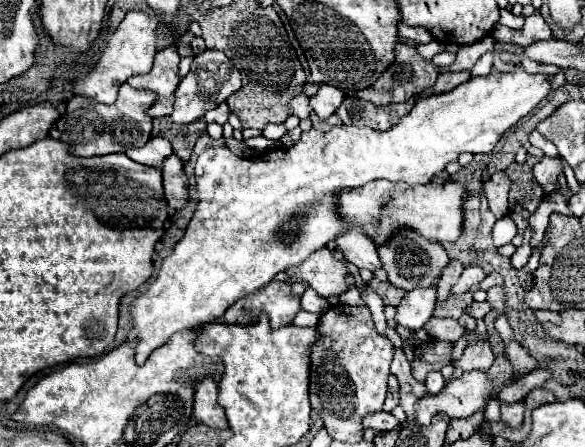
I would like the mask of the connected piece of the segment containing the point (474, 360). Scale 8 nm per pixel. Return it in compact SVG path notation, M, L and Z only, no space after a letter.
M483 319L478 320L476 330L472 334L482 336L482 338L472 342L472 344L468 344L468 348L462 354L462 358L458 362L454 362L454 366L462 368L464 372L488 370L492 366L492 362L494 362L494 352L492 352L492 346L488 342L488 332L486 332L486 324Z

